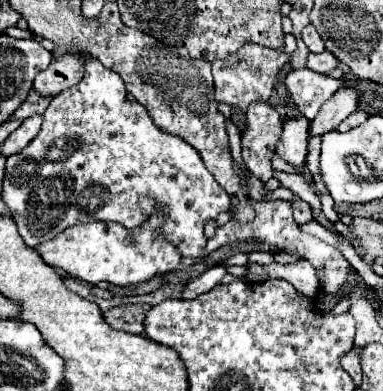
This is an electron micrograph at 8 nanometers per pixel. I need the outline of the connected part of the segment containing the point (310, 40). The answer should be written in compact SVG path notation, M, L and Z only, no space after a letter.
M311 24L303 28L303 32L301 32L301 38L303 38L305 46L309 48L309 52L313 52L313 54L319 54L319 52L323 52L323 50L325 50L321 36L317 34L317 30L315 30L315 28L311 28Z

